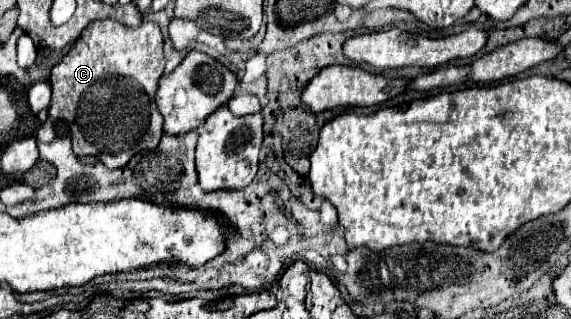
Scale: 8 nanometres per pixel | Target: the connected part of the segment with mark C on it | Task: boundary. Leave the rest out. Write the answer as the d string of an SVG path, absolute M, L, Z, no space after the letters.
M112 19L96 21L84 29L74 47L52 67L52 101L48 119L64 119L70 125L72 147L78 157L94 155L110 169L118 169L124 167L138 151L158 147L162 139L162 115L156 109L154 95L166 65L162 45L164 39L156 21L144 21L138 27L126 27Z

